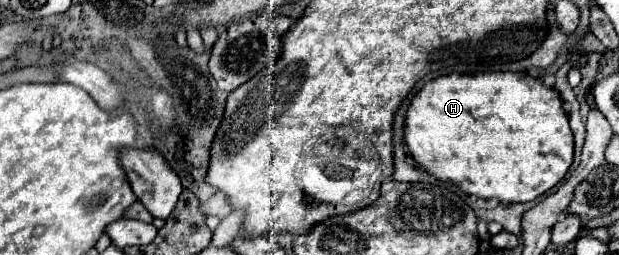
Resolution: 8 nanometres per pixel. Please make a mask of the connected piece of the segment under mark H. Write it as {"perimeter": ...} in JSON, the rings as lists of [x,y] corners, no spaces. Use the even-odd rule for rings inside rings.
{"perimeter":[[[481,73],[481,75],[445,75],[429,81],[411,101],[407,113],[405,113],[405,145],[415,159],[417,167],[427,171],[439,181],[451,181],[467,195],[475,195],[481,199],[497,199],[501,203],[527,203],[537,199],[539,195],[547,193],[551,187],[555,187],[567,173],[567,169],[573,163],[573,139],[571,129],[567,123],[567,115],[563,111],[563,101],[559,99],[559,93],[551,87],[545,87],[537,77],[531,77],[529,73]]]}

